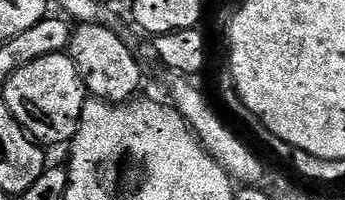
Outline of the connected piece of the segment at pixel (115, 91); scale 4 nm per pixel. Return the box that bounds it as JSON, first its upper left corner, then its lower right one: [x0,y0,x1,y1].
[67,24,141,104]

